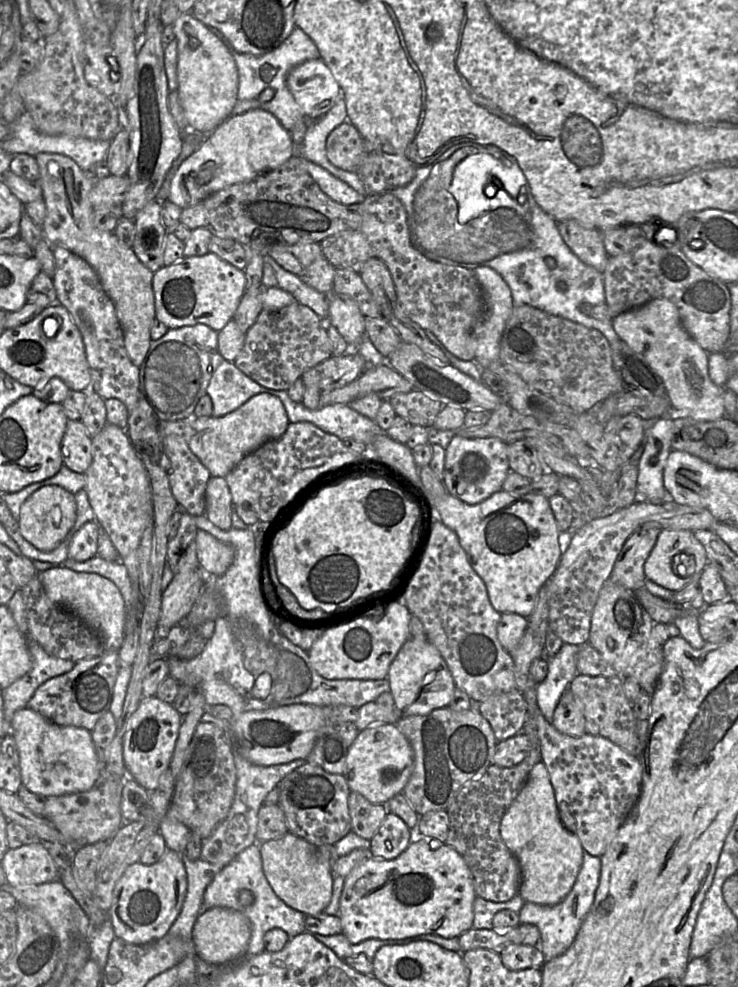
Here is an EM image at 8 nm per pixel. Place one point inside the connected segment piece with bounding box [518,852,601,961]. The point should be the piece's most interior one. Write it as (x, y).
(559, 924)

